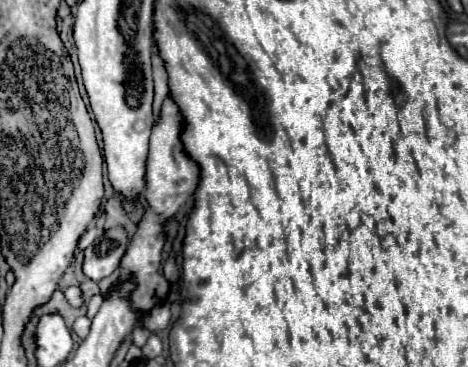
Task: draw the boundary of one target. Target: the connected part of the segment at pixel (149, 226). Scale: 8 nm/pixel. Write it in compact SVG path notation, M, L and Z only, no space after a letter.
M167 97L161 109L161 121L153 127L151 143L149 143L149 157L147 157L147 189L145 197L149 201L149 211L145 211L143 221L139 223L139 229L121 261L121 275L119 277L135 277L135 291L131 295L133 307L137 311L151 311L157 303L167 299L169 293L169 281L159 271L161 267L161 249L165 243L163 227L169 217L173 217L179 207L193 195L197 183L199 183L199 167L183 153L181 141L179 141L179 129L181 129L181 117L175 107L175 103Z

